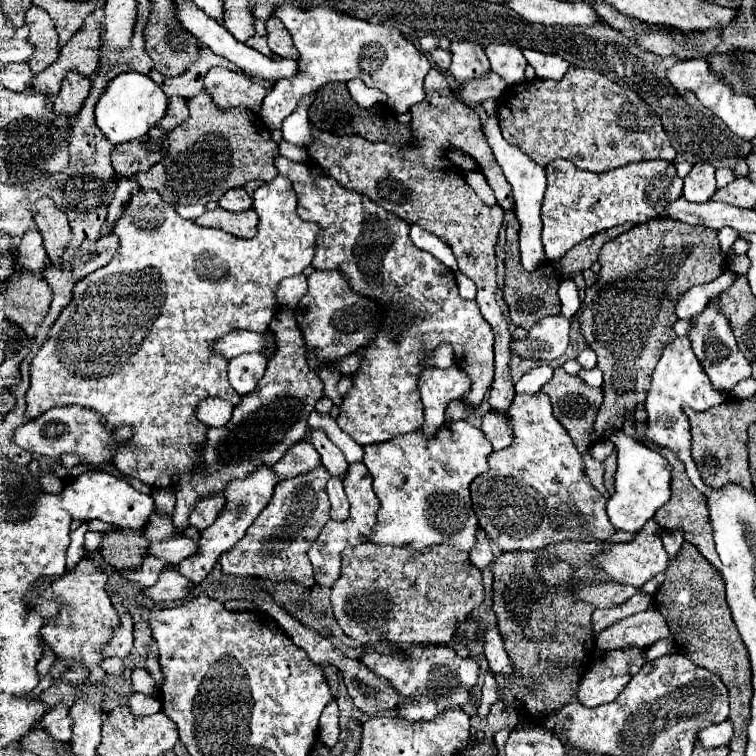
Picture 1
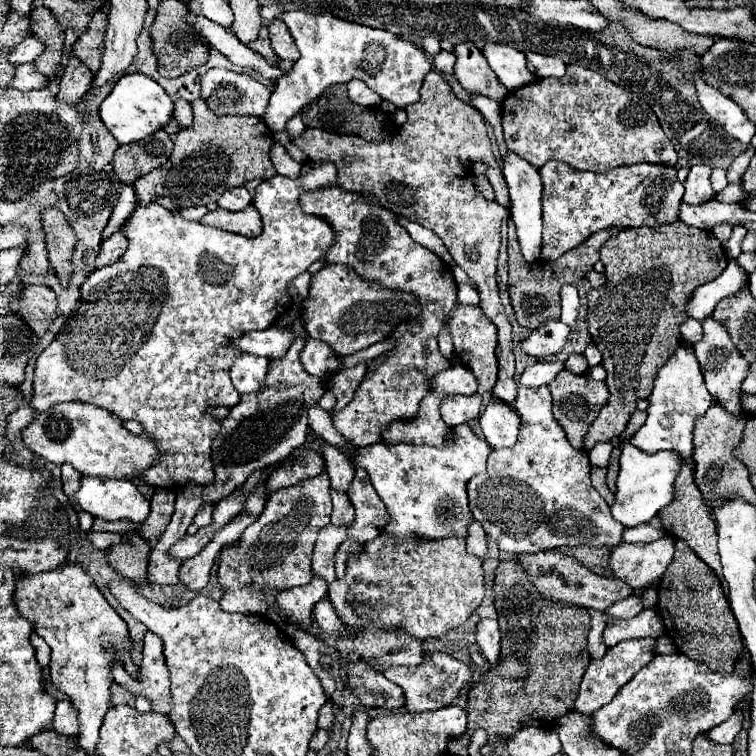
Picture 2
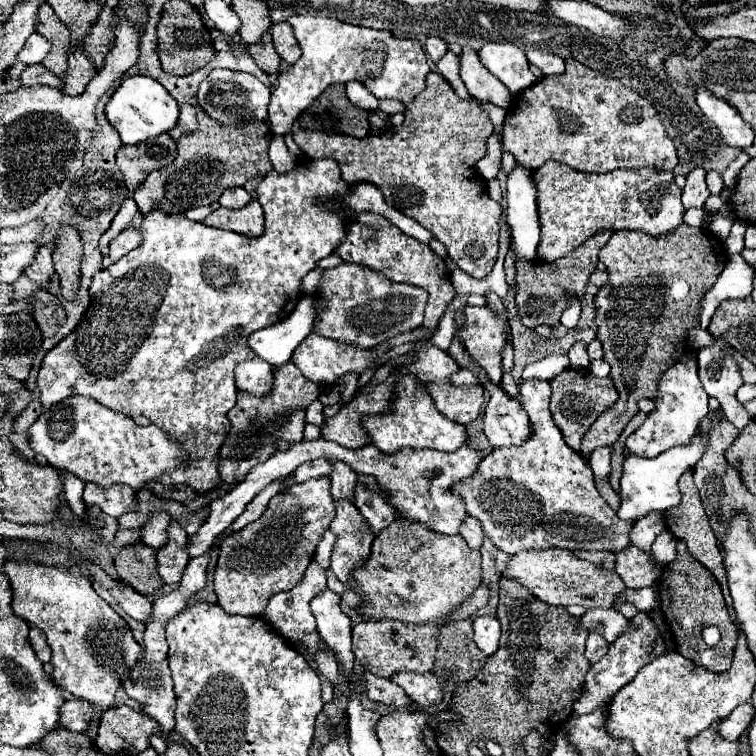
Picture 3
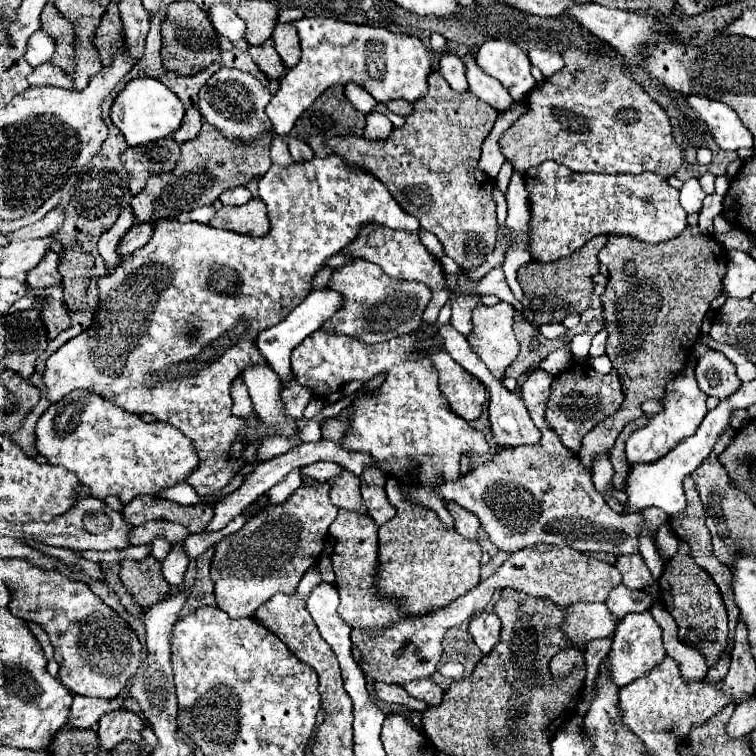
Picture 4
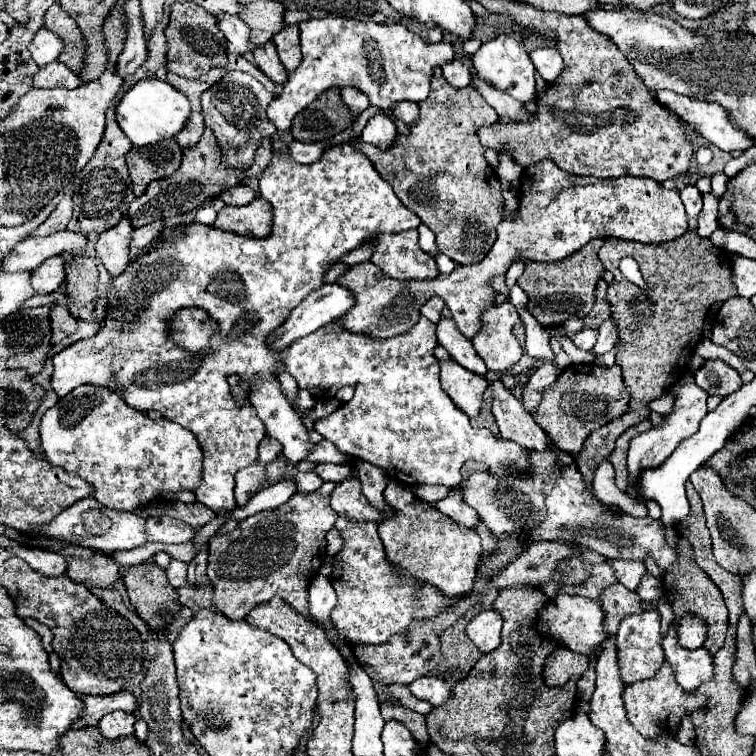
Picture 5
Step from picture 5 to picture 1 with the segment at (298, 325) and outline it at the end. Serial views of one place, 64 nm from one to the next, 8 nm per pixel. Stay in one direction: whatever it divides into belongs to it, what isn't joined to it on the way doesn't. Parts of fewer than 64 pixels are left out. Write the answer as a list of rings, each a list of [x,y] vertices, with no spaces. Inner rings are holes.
[[[236,330],[212,342],[212,352],[224,356],[226,360],[232,360],[244,352],[264,352],[264,348],[276,348],[272,334],[264,336],[248,330]]]

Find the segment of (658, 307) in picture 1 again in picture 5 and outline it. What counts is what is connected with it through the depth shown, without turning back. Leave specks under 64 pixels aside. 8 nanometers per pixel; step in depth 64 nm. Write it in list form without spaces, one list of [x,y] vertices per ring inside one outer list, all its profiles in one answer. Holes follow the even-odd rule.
[[[688,230],[680,238],[664,244],[640,244],[632,240],[608,238],[600,248],[598,258],[604,268],[614,274],[606,300],[610,304],[610,318],[618,328],[618,342],[614,344],[618,350],[616,364],[622,368],[622,378],[630,392],[630,404],[626,414],[600,426],[584,440],[576,464],[586,484],[592,484],[596,466],[612,454],[618,436],[628,426],[650,416],[646,404],[660,398],[676,380],[684,376],[692,348],[696,348],[702,340],[702,324],[708,308],[718,300],[736,296],[736,292],[732,292],[728,252],[716,248],[710,238],[700,238],[696,230]],[[624,256],[632,256],[638,262],[644,288],[632,284],[620,274],[618,264]]]

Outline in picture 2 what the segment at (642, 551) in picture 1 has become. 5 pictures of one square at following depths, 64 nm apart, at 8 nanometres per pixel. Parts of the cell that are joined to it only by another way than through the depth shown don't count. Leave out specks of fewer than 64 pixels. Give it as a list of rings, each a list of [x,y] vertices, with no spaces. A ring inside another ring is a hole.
[[[670,536],[648,544],[618,544],[610,550],[608,566],[612,574],[632,588],[646,588],[662,578],[666,566],[674,556],[674,542]]]

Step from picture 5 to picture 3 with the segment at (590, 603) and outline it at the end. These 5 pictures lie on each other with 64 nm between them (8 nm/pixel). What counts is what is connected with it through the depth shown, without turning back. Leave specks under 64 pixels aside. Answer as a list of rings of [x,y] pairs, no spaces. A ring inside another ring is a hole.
[[[592,608],[582,616],[582,624],[586,628],[600,628],[600,634],[606,638],[608,644],[612,644],[618,636],[622,636],[624,632],[632,630],[634,624],[632,620],[626,620],[624,616],[620,616],[616,610],[612,608]]]

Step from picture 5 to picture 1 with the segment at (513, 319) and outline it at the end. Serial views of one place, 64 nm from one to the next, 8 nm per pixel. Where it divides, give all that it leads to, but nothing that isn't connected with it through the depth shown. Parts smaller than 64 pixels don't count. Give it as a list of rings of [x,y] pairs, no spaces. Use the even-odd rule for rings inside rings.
[[[278,156],[276,168],[282,176],[288,176],[294,184],[294,190],[298,194],[298,216],[302,220],[316,222],[320,226],[320,236],[316,238],[316,254],[312,258],[314,270],[344,272],[348,284],[358,296],[372,298],[384,308],[376,338],[372,338],[364,346],[360,368],[352,376],[352,388],[342,400],[342,410],[336,420],[338,426],[362,446],[384,442],[392,436],[418,430],[420,424],[424,424],[424,410],[422,410],[420,390],[418,390],[418,374],[422,368],[420,358],[426,352],[432,352],[442,342],[448,342],[454,348],[456,366],[464,370],[472,382],[470,392],[460,400],[472,408],[480,406],[494,378],[494,352],[492,352],[494,336],[492,336],[490,324],[480,314],[478,304],[474,300],[464,300],[458,296],[454,272],[444,264],[440,264],[432,254],[416,248],[410,240],[410,226],[402,218],[374,204],[368,196],[344,188],[330,176],[314,178],[310,168],[302,162],[292,162],[288,158]]]

